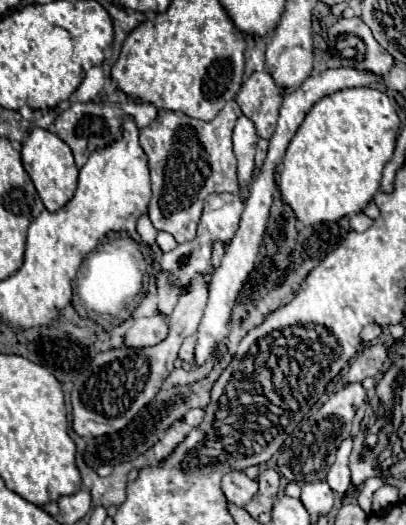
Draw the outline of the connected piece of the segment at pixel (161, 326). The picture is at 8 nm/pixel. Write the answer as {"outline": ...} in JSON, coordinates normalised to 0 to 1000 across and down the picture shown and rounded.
{"outline":[[[382,598],[372,606],[342,606],[328,613],[328,621],[308,632],[308,659],[313,663],[367,663],[406,648],[411,640],[411,617],[406,602]]]}

